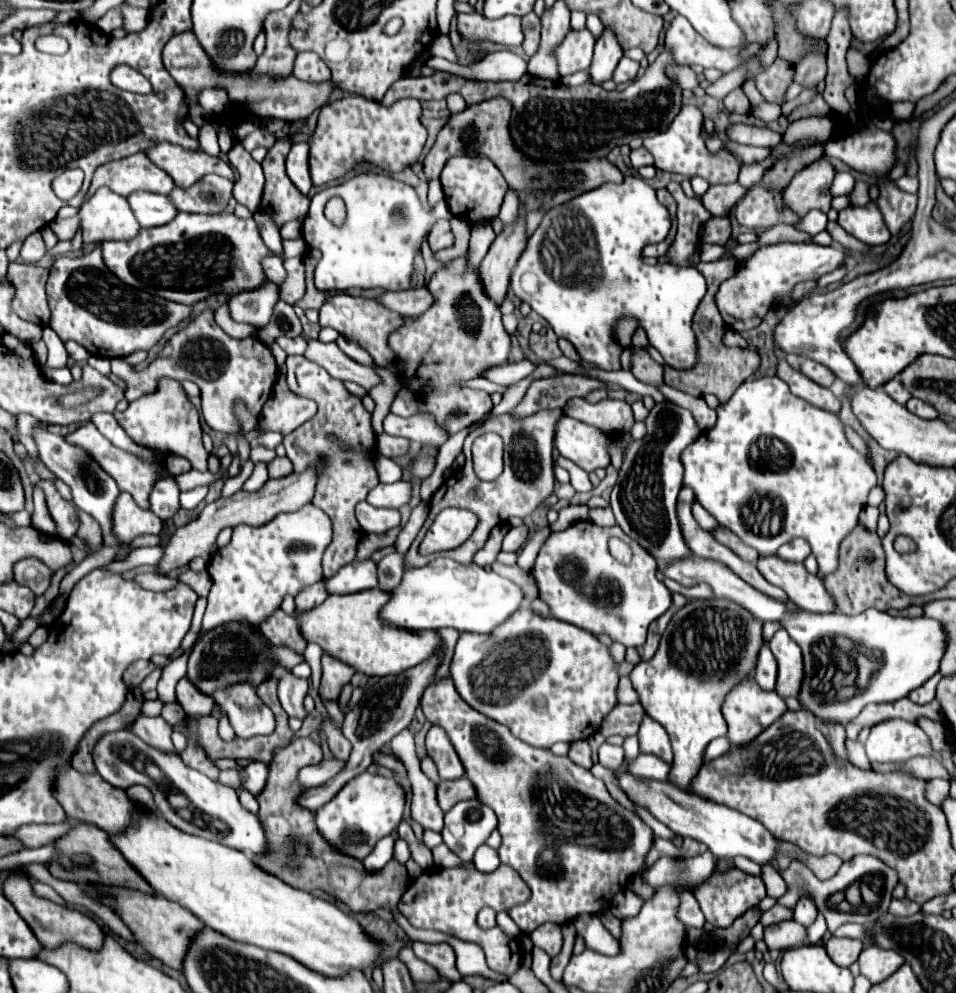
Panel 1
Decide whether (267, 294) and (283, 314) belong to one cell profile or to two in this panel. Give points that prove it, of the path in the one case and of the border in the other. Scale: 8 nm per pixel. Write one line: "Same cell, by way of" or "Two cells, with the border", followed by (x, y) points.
Two cells, with the border (258, 329), (263, 329), (269, 324), (273, 317), (273, 310), (282, 297)

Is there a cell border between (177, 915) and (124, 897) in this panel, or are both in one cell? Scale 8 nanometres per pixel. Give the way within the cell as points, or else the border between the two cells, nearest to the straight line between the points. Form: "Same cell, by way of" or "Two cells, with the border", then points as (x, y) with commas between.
Same cell, by way of (170, 914)

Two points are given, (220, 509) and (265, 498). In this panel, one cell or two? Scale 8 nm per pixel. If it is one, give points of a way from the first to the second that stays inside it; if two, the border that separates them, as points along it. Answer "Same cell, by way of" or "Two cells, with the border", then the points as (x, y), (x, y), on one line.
Same cell, by way of (243, 504)

